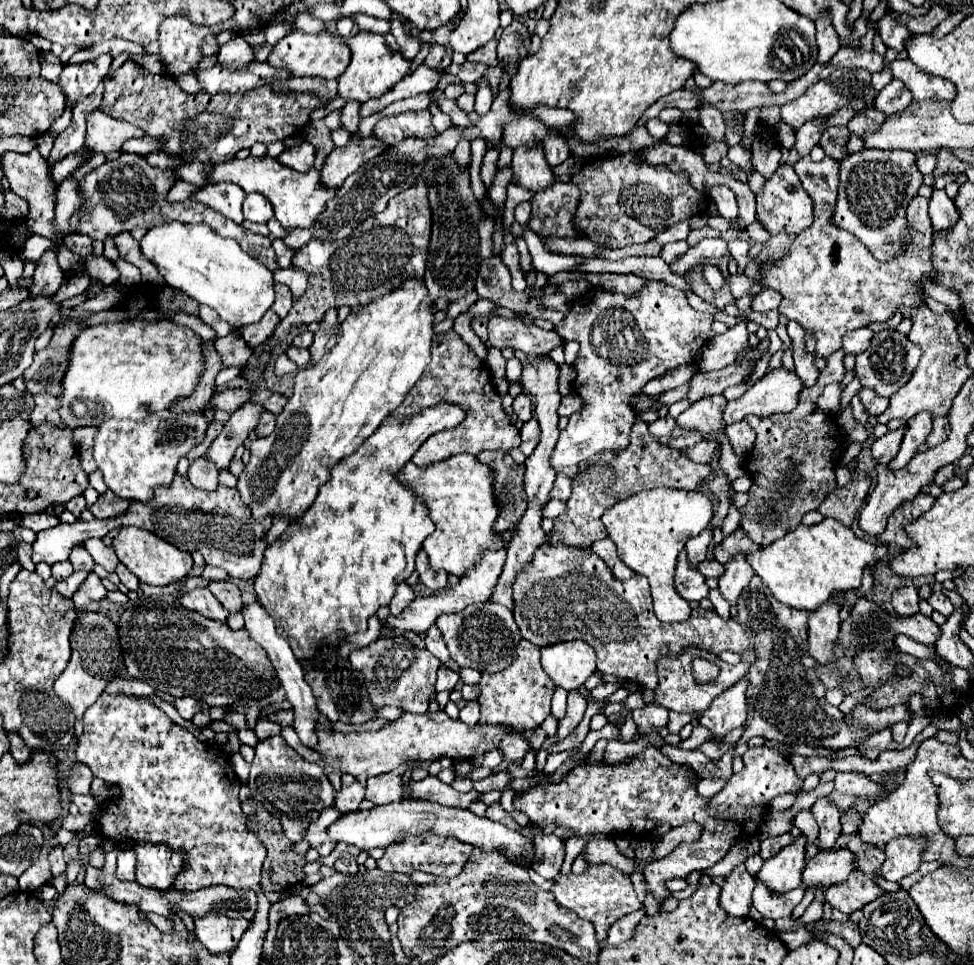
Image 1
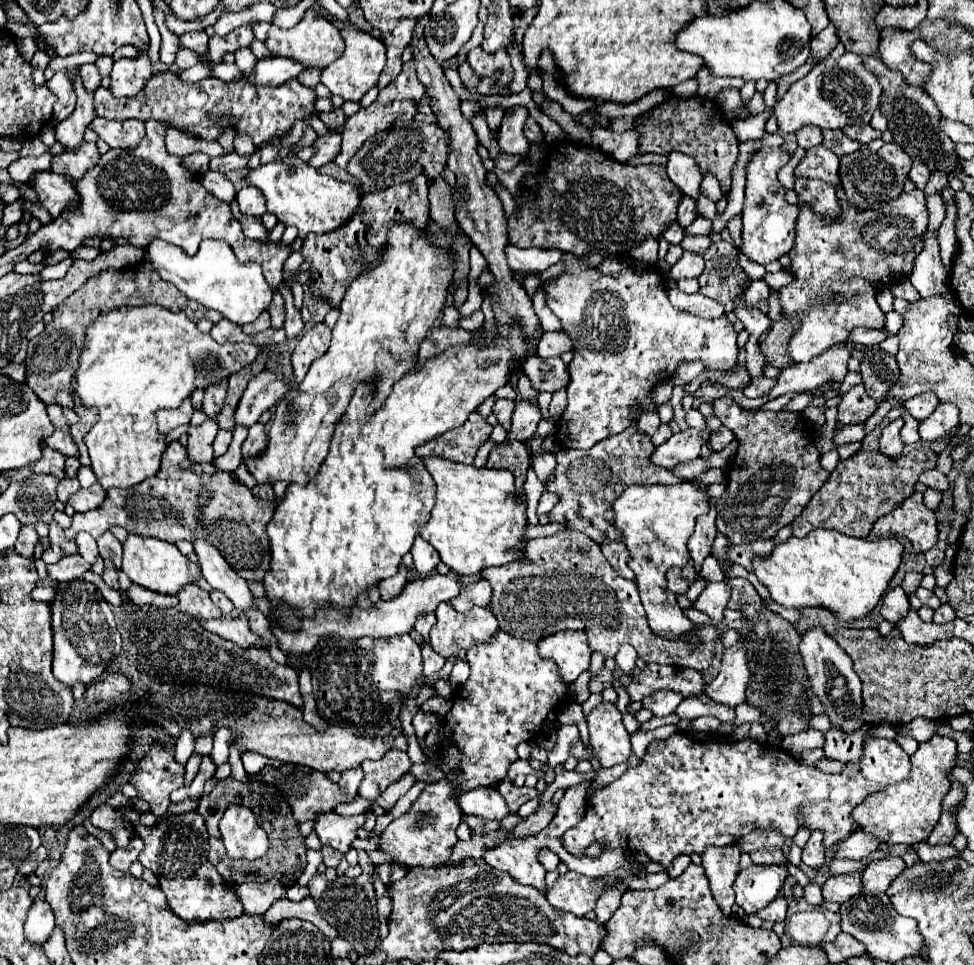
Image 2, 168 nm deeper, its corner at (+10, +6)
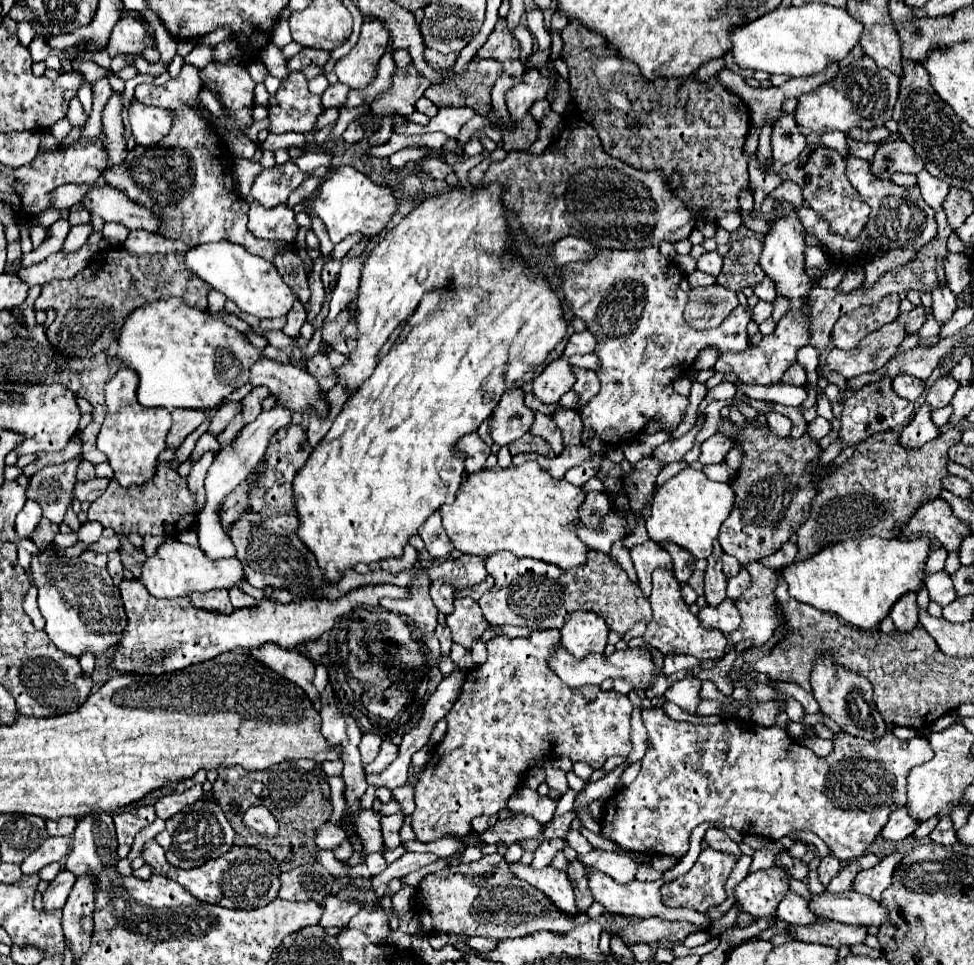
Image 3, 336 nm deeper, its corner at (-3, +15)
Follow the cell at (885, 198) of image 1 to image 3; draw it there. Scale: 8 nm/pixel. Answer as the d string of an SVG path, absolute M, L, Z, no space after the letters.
M903 139L879 145L875 159L871 163L871 171L881 179L889 179L891 173L897 173L897 171L917 175L923 169L925 165L921 157L915 157L915 151Z

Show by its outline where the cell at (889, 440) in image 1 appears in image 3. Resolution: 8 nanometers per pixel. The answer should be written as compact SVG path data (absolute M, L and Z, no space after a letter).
M925 403L919 407L917 415L909 421L909 425L901 431L901 445L903 447L921 447L941 435L939 427L931 421L933 409Z

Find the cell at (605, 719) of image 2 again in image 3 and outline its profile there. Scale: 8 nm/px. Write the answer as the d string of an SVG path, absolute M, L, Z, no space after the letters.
M555 629L535 631L527 639L521 639L521 637L515 637L515 639L511 639L511 637L495 637L493 641L487 643L489 659L481 667L473 667L473 671L467 671L467 679L465 679L463 691L461 691L459 699L455 701L451 713L445 717L445 721L447 721L447 733L445 733L443 741L433 749L433 757L429 759L429 763L425 765L425 769L421 771L419 781L415 785L415 811L411 815L411 819L413 819L411 827L417 833L417 839L419 841L427 843L427 841L435 841L435 839L449 837L449 835L463 837L463 835L467 835L471 831L469 829L469 823L471 823L473 817L487 815L487 809L493 809L493 811L505 809L507 799L519 787L523 774L531 769L531 761L535 759L535 751L537 751L537 759L551 759L551 757L557 757L557 743L559 743L559 757L565 755L573 763L581 761L581 763L591 765L593 769L601 769L603 763L605 763L605 759L609 759L611 755L623 755L623 757L627 757L627 753L631 751L631 741L629 741L629 731L631 731L631 725L629 725L629 719L631 719L631 701L625 695L621 695L621 693L617 693L613 689L611 691L603 691L601 687L595 687L595 685L585 685L585 687L579 687L579 689L571 689L571 687L563 685L563 681L559 681L559 677L547 665L547 655L555 647L555 643L559 643L559 639L561 639L561 635Z

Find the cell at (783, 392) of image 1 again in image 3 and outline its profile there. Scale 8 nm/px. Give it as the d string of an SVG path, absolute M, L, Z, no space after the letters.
M901 321L887 323L875 333L869 333L851 351L833 349L825 361L825 367L819 369L819 373L821 377L825 377L827 373L837 371L847 379L857 377L861 373L873 373L893 357L893 353L897 351L897 347L905 337L907 337L907 331Z

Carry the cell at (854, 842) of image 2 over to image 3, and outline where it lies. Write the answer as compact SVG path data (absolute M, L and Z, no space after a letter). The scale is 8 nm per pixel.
M901 807L901 809L891 813L891 817L889 817L887 825L883 827L881 835L885 839L891 839L891 841L901 841L901 839L913 835L917 827L919 827L919 821L913 821L913 817L909 815L909 809Z

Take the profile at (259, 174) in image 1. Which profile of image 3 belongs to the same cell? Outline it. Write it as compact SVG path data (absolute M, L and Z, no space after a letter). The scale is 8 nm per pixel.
M347 165L337 167L337 171L323 181L319 191L321 193L317 199L307 201L307 209L309 209L309 213L315 213L321 217L321 221L325 223L329 237L335 245L351 233L363 233L369 237L379 235L397 211L399 197L395 195L395 187L391 187L387 183L375 183L371 177L367 177Z

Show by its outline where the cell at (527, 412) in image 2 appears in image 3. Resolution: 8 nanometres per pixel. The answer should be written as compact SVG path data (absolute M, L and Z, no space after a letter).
M559 357L533 379L533 395L543 403L557 403L563 393L571 391L575 381L571 363L565 357Z

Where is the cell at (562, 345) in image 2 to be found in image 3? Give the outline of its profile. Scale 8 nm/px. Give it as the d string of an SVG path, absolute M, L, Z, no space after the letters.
M589 331L573 333L569 343L567 343L567 349L565 349L563 357L569 359L575 353L595 353L595 347L597 347L597 341L595 341L595 337Z

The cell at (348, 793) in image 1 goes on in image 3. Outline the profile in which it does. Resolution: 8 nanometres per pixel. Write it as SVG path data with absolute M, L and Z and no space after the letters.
M367 733L361 737L361 743L359 743L359 751L361 751L361 761L367 765L373 761L373 757L377 757L379 753L379 745L381 745L381 737L379 735L373 735L373 733Z

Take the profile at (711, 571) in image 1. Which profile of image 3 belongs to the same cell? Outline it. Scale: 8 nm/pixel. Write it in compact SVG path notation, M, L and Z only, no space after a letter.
M723 555L721 557L721 561L723 561L723 573L727 575L727 577L735 577L739 571L741 571L741 563L735 559L735 557L731 557L731 555Z

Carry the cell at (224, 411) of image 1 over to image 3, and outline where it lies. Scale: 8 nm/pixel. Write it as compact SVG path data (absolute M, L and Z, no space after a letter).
M253 387L253 391L249 395L243 397L243 421L245 423L251 423L255 421L255 417L261 413L261 401L269 395L269 389L267 387Z

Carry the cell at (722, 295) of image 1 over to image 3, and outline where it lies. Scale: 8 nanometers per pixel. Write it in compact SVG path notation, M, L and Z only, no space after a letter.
M755 237L739 239L731 245L729 253L723 261L723 271L717 277L717 283L739 293L745 287L755 287L763 281L765 273L759 265L759 253L763 251L763 243Z

